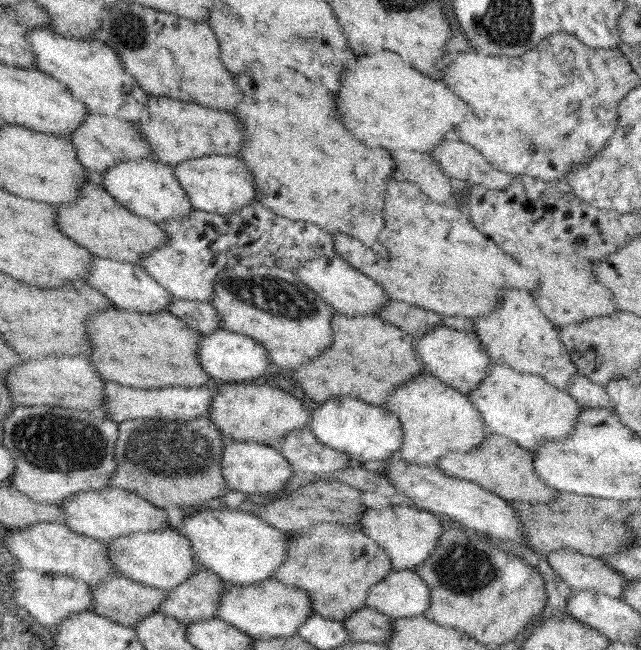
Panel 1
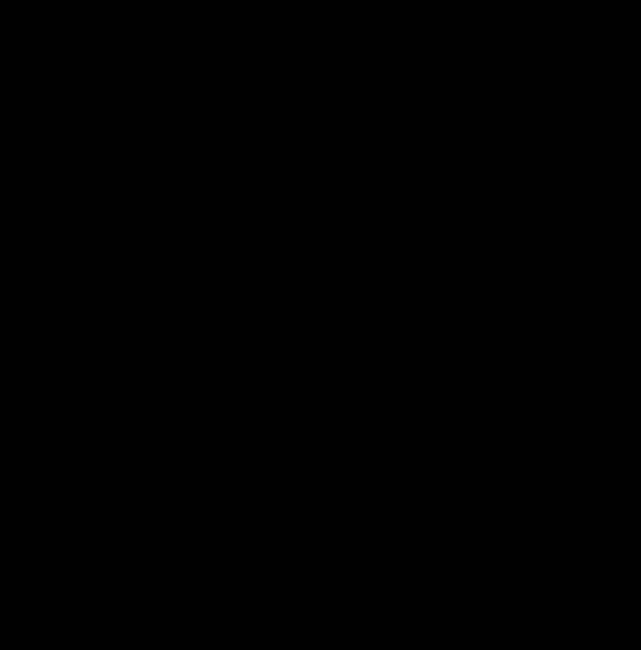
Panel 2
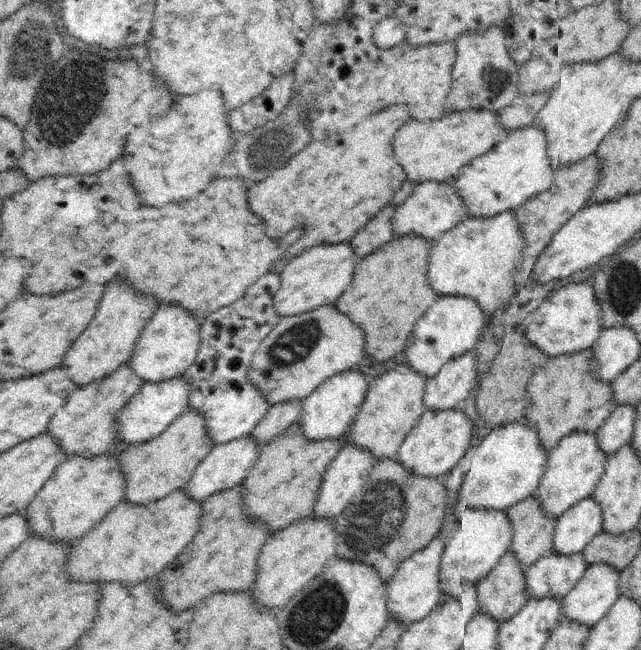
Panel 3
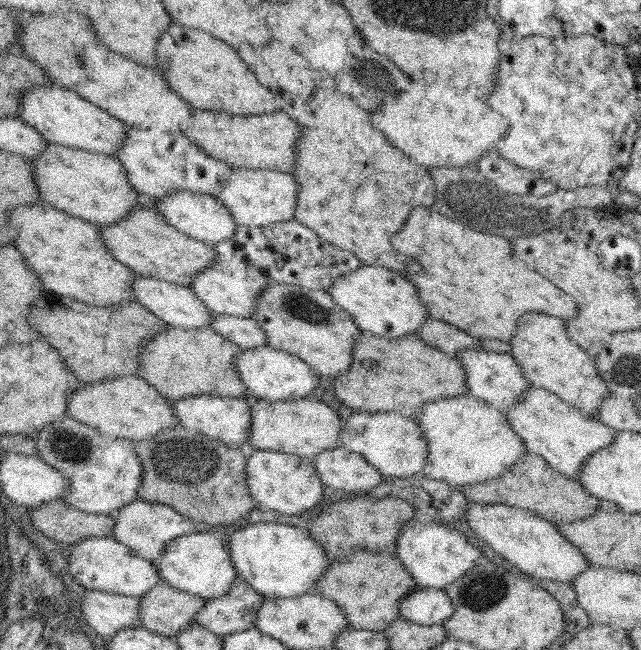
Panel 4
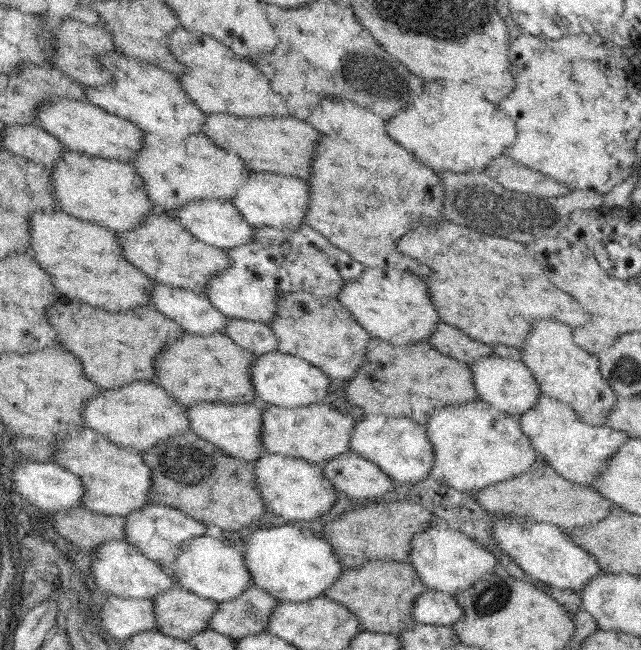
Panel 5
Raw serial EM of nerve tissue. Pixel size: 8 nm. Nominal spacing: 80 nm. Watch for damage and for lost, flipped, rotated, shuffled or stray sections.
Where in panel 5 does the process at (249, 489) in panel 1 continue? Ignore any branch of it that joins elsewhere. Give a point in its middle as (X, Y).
(298, 490)

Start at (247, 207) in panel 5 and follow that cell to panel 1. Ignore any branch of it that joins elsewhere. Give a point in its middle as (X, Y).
(219, 184)

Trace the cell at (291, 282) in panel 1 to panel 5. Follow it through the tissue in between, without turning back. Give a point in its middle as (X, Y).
(319, 329)

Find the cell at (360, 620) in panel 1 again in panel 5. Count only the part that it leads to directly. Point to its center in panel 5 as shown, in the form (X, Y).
(430, 641)

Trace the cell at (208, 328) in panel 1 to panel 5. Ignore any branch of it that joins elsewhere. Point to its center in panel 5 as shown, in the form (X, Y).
(258, 337)

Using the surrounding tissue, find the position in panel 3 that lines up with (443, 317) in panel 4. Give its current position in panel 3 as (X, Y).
(366, 220)

